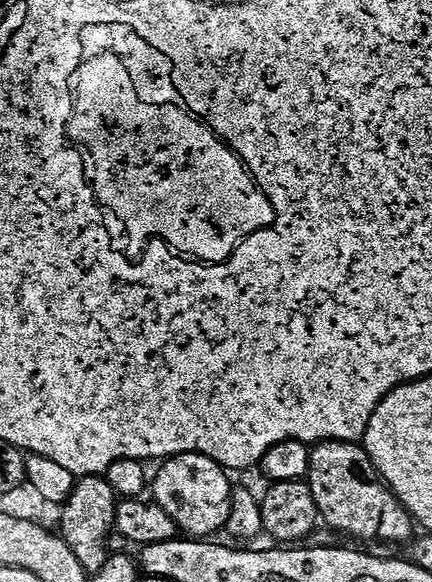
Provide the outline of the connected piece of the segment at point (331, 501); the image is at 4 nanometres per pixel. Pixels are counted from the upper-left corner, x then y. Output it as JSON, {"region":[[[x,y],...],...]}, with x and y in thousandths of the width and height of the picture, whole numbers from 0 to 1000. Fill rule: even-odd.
{"region":[[[762,756],[729,761],[720,775],[708,830],[725,845],[738,888],[750,897],[759,895],[778,911],[843,911],[880,897],[880,921],[894,931],[942,933],[956,923],[954,885],[880,820],[840,765]]]}

